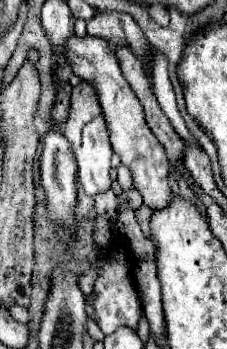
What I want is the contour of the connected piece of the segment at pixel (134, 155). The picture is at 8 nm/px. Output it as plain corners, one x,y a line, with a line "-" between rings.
76,36
68,42
68,48
70,48
70,62
74,74
92,84
108,124
112,150
120,154
122,164
132,170
134,184
142,194
144,204
148,204
150,208
164,208
172,198
172,188
168,182
168,156
164,152
164,146
156,140
156,136
152,136
152,130
144,120
142,104
138,102
130,84
124,80
116,56
110,52
104,40
94,36
84,36
84,38

